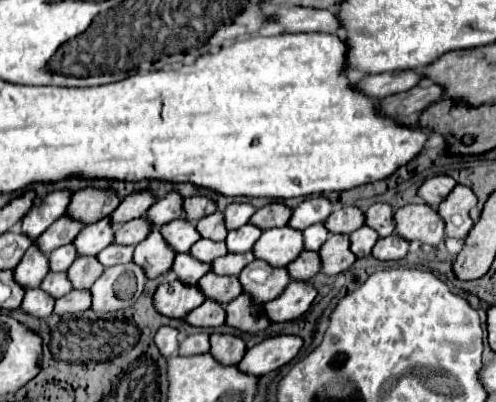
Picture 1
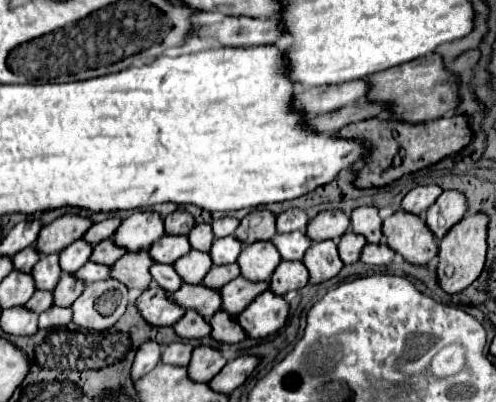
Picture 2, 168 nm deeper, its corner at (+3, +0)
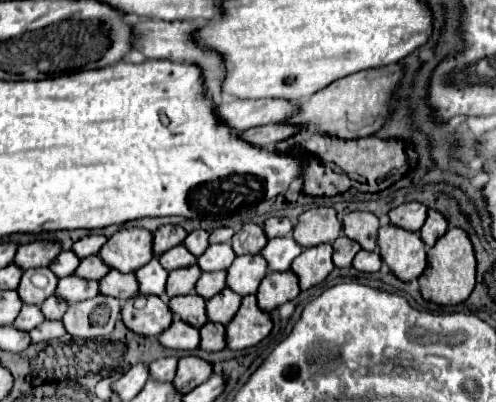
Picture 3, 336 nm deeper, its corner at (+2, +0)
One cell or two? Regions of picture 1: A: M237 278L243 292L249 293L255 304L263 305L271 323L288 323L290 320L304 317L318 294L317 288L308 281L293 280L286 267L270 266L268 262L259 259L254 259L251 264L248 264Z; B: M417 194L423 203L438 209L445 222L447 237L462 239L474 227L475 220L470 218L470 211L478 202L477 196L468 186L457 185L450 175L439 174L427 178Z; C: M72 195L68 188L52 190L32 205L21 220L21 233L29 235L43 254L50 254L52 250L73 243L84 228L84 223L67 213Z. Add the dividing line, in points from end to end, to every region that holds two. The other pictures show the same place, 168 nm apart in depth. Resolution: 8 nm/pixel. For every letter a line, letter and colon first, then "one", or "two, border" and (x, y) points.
A: two, border (292, 279), (276, 297), (267, 301), (264, 305)
B: two, border (457, 185), (446, 197), (437, 208)
C: two, border (66, 213), (58, 217), (34, 242)

